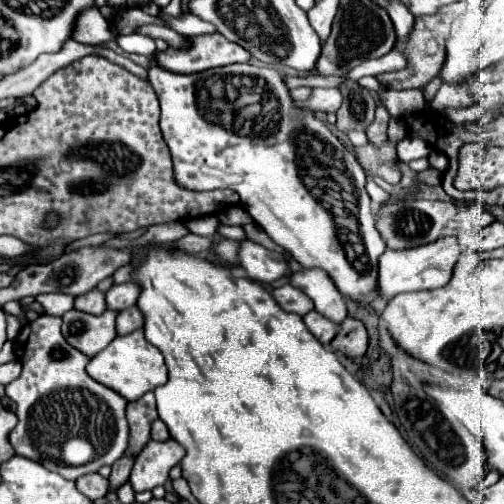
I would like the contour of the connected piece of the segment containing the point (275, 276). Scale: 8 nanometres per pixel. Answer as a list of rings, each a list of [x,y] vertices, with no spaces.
[[[242,241],[240,261],[248,279],[258,283],[274,283],[290,275],[290,269],[280,253],[276,255],[254,241]]]

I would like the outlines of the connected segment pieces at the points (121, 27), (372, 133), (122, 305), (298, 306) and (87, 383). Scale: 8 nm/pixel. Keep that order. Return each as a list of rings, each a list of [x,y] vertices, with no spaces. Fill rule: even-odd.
[[[134,7],[134,9],[124,9],[116,21],[116,29],[118,33],[124,33],[124,35],[130,35],[130,33],[136,33],[136,29],[140,29],[142,25],[150,25],[150,23],[158,23],[162,27],[168,27],[160,17],[152,17],[148,13],[144,13],[142,9]]]
[[[378,103],[376,115],[374,115],[374,123],[370,123],[370,129],[366,129],[368,141],[372,141],[374,145],[382,145],[386,141],[386,129],[388,129],[388,121],[390,121],[390,113],[388,109]]]
[[[128,281],[128,283],[122,283],[122,285],[112,285],[106,291],[106,305],[108,305],[108,309],[124,311],[138,301],[138,295],[140,295],[140,285],[136,281]]]
[[[286,283],[286,285],[278,287],[278,289],[274,289],[274,291],[272,291],[272,297],[276,299],[276,303],[278,303],[284,311],[296,313],[296,315],[300,315],[300,317],[304,317],[306,313],[310,313],[310,311],[314,309],[312,301],[310,301],[300,289],[292,287],[290,283]]]
[[[38,315],[32,323],[26,323],[14,339],[16,359],[22,363],[22,373],[16,381],[6,385],[6,397],[16,403],[18,425],[10,433],[10,443],[18,455],[38,461],[48,471],[60,473],[64,479],[78,479],[88,473],[96,473],[102,465],[112,465],[128,447],[128,401],[94,381],[86,373],[90,357],[76,351],[60,333],[62,319],[52,315]],[[72,437],[84,437],[96,449],[96,459],[72,467],[60,457],[62,445]]]

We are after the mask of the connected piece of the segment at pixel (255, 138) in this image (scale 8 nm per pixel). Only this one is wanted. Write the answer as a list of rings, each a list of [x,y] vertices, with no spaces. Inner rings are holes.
[[[244,63],[244,65],[226,65],[226,67],[218,67],[218,69],[208,69],[208,71],[192,73],[192,75],[178,75],[178,73],[166,73],[164,69],[158,69],[158,67],[152,65],[152,67],[148,69],[148,79],[152,79],[152,87],[154,87],[154,91],[156,91],[156,95],[158,95],[158,101],[160,101],[160,109],[162,109],[162,113],[160,113],[160,129],[162,129],[164,141],[166,141],[166,145],[168,145],[168,149],[170,149],[170,155],[172,155],[174,179],[176,179],[176,183],[178,183],[180,187],[190,189],[190,191],[212,191],[212,189],[222,189],[222,187],[234,189],[234,191],[240,195],[240,203],[242,203],[242,207],[250,213],[250,217],[268,233],[268,237],[270,237],[276,245],[280,245],[282,249],[286,249],[302,267],[306,267],[306,269],[312,269],[312,267],[324,269],[324,271],[328,273],[328,277],[334,281],[334,285],[340,289],[340,293],[344,293],[346,299],[356,301],[356,303],[362,305],[362,307],[370,307],[370,305],[374,305],[376,301],[382,299],[382,297],[378,297],[378,293],[374,293],[374,285],[378,283],[378,281],[376,281],[376,279],[378,279],[378,257],[386,251],[386,243],[382,241],[380,233],[376,231],[376,221],[374,221],[372,209],[370,209],[370,197],[368,197],[368,193],[366,193],[366,189],[364,189],[366,175],[364,175],[362,167],[358,165],[356,157],[354,157],[354,155],[330,133],[330,129],[328,129],[322,121],[318,121],[318,119],[316,119],[312,113],[308,113],[308,111],[294,109],[292,97],[290,97],[290,93],[288,93],[286,83],[284,83],[284,73],[282,73],[282,71],[276,71],[276,69],[272,69],[272,67],[256,67],[256,65]],[[302,131],[314,135],[314,137],[320,139],[324,145],[330,145],[330,149],[332,149],[332,151],[340,157],[340,161],[344,163],[344,165],[340,167],[340,171],[352,181],[352,185],[354,185],[354,195],[356,195],[356,197],[354,197],[356,201],[354,201],[352,209],[348,209],[344,215],[334,215],[334,213],[326,211],[326,209],[310,195],[310,191],[306,189],[306,185],[304,185],[304,181],[302,181],[302,177],[300,177],[298,155],[296,155],[296,139],[298,139],[298,135],[300,135]]]

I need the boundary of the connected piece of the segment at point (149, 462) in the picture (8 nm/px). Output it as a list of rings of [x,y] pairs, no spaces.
[[[174,439],[168,441],[148,441],[146,447],[138,453],[130,483],[134,491],[150,491],[158,485],[164,485],[168,479],[168,471],[178,465],[184,457],[184,447]]]

